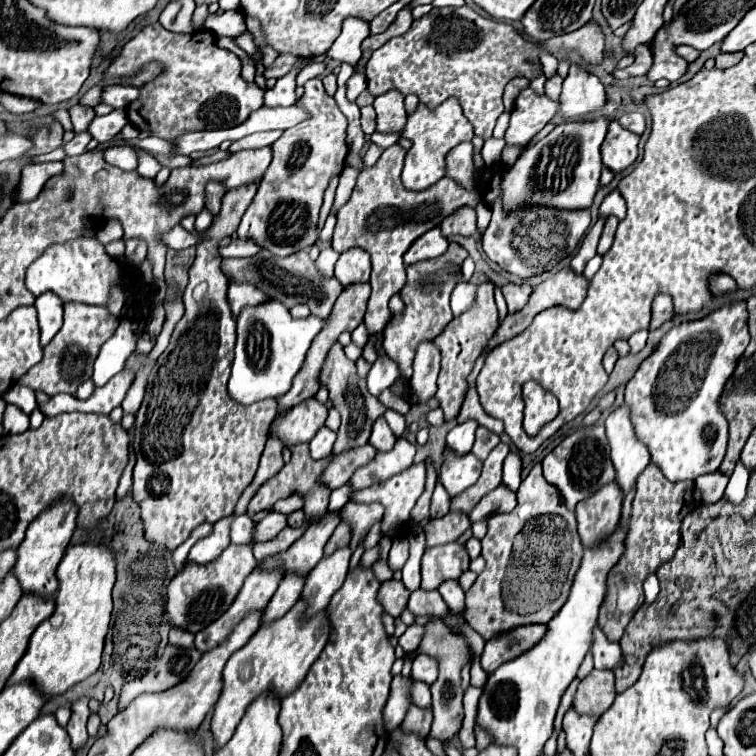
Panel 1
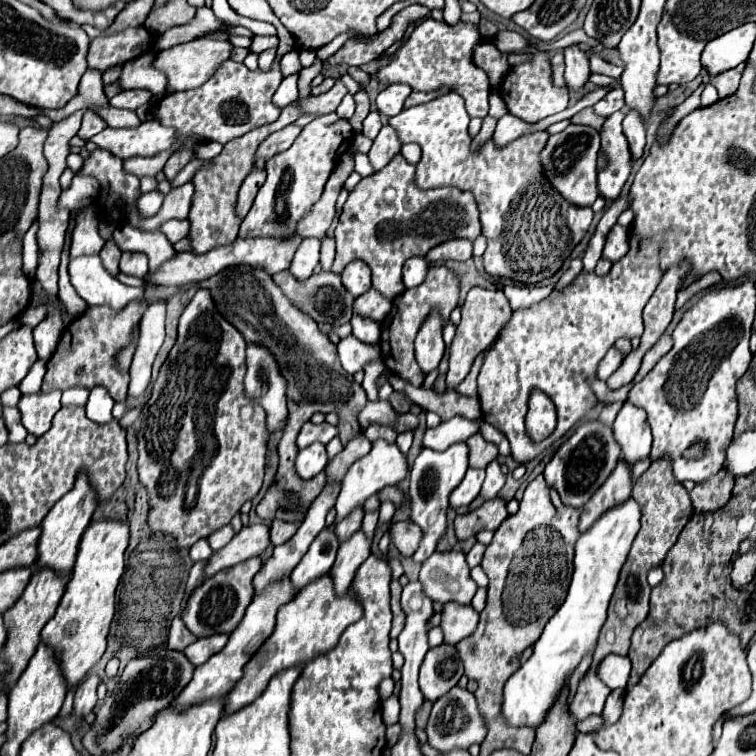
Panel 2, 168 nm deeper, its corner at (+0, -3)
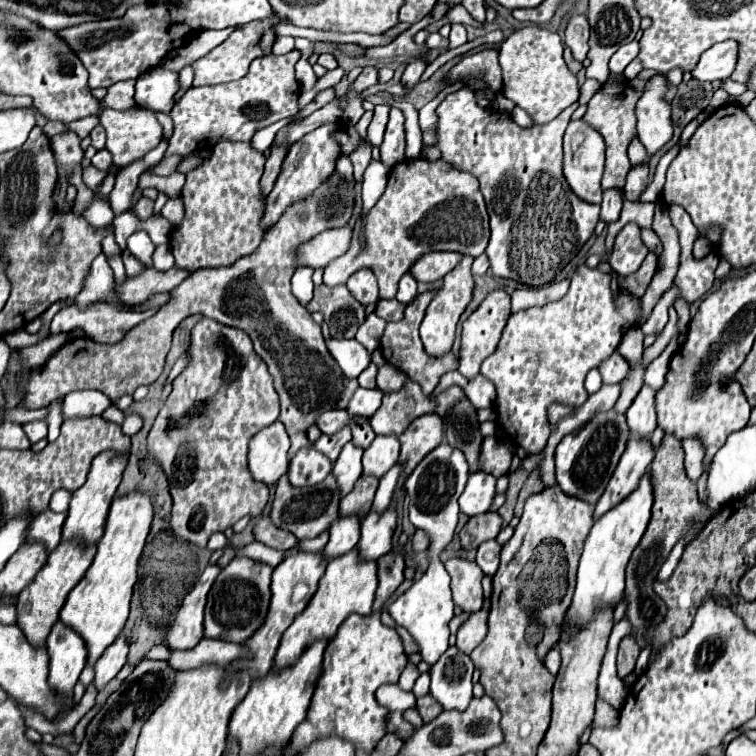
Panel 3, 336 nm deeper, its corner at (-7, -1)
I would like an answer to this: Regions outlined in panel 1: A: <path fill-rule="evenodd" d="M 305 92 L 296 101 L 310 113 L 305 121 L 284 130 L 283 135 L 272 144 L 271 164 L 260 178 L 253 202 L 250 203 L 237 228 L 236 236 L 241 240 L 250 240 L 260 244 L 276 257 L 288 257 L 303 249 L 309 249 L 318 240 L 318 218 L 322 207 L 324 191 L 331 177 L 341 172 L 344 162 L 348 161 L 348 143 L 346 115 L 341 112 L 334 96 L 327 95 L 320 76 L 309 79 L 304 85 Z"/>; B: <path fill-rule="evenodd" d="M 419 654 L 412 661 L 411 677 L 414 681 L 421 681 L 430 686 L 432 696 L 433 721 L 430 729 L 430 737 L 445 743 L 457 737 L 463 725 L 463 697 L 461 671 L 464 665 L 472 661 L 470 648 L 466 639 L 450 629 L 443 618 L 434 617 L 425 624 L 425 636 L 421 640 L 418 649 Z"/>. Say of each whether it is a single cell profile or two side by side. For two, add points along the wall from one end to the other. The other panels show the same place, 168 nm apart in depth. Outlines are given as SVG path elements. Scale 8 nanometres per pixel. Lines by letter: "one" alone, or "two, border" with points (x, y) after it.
A: one
B: two, border (419, 652), (432, 655), (438, 662), (438, 674), (430, 686)

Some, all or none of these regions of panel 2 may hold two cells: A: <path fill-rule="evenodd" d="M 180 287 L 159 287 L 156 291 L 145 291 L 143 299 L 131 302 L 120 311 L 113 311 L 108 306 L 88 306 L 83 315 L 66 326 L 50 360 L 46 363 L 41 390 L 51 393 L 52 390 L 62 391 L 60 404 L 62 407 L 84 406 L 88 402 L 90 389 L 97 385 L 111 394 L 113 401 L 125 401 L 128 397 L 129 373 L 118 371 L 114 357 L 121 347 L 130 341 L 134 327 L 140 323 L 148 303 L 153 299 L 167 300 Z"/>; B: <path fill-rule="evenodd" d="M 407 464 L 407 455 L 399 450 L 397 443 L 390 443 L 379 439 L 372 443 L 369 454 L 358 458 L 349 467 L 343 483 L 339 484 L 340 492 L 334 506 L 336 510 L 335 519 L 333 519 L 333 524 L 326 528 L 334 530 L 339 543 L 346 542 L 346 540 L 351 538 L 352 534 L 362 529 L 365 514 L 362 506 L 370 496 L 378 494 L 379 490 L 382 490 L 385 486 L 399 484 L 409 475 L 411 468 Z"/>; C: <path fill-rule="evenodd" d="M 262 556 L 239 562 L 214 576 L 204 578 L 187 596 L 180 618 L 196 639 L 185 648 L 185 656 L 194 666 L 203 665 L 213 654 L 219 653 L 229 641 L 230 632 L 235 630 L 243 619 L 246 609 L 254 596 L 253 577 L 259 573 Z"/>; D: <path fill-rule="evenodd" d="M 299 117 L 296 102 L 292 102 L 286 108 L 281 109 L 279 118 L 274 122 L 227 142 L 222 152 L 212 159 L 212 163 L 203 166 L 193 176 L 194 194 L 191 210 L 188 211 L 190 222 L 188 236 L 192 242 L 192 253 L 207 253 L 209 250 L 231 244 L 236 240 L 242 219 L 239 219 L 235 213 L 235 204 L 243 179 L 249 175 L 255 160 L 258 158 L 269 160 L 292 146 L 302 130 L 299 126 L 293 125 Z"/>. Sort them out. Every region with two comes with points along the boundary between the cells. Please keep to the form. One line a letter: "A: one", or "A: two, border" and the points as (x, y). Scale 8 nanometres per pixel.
A: two, border (89, 389), (87, 387), (73, 386), (62, 391)
B: two, border (361, 507), (353, 509), (334, 526), (334, 529)
C: two, border (229, 633), (213, 633), (196, 638)
D: two, border (292, 123), (273, 131), (256, 148), (253, 155), (254, 160)

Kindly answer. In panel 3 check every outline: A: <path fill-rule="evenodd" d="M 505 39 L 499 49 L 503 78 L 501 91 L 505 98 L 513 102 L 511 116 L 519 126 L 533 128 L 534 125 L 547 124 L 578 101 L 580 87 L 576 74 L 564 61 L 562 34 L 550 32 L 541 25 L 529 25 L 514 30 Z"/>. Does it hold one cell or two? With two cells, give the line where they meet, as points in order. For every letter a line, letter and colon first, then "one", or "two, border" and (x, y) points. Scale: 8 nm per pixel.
A: two, border (514, 106), (521, 107), (535, 124)

